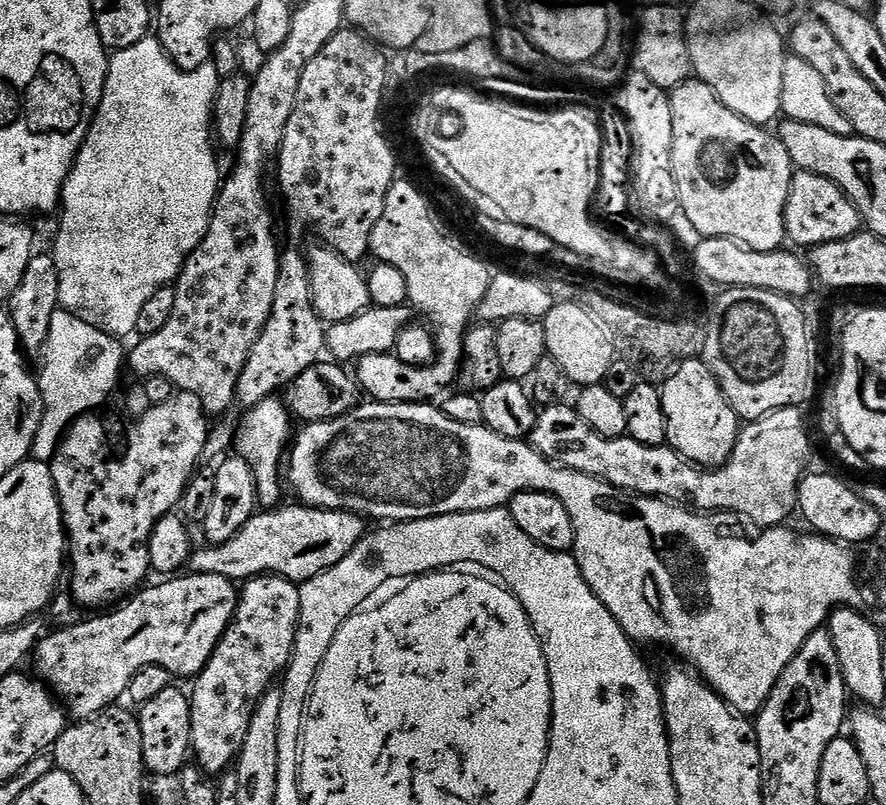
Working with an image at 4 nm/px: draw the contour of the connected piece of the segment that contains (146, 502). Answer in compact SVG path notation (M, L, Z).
M189 392L175 395L153 403L149 412L141 411L129 428L108 428L107 422L96 416L98 414L81 415L67 427L56 445L50 467L60 499L60 512L64 515L70 572L72 568L72 596L84 608L107 609L131 597L145 583L143 580L150 576L148 547L154 526L163 516L179 509L176 507L196 472L196 463L204 460L204 447L210 431L209 417L196 396Z

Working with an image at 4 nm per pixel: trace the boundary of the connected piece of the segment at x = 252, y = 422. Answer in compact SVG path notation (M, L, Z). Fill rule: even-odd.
M269 398L258 402L253 408L243 413L244 421L239 421L234 441L235 455L241 456L253 471L256 483L256 495L264 506L276 506L280 500L280 480L282 484L282 465L290 448L290 437L293 435L293 417L285 401L280 398Z

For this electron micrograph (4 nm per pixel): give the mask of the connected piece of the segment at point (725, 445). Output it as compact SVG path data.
M684 359L676 364L671 375L663 381L660 397L666 414L667 447L679 452L688 463L705 470L719 468L730 459L736 439L740 437L742 421L730 406L730 402L724 396L724 391L720 388L720 383L712 377L712 371L706 367L703 359Z

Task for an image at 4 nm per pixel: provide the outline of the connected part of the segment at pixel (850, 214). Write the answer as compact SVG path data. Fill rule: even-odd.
M797 171L793 175L788 205L784 211L784 230L787 239L797 244L797 249L811 250L819 244L848 240L857 235L861 228L860 211L837 184L809 172Z

